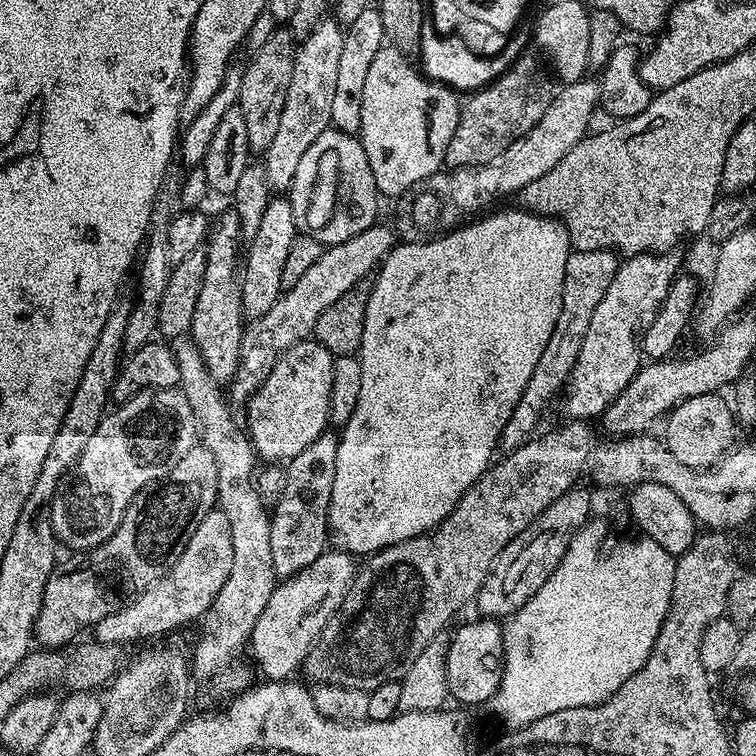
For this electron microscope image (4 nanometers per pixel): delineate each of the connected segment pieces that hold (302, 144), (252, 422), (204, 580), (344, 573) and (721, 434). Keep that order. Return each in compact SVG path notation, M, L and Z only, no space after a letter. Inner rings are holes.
M325 18L296 49L296 61L278 131L275 132L274 142L262 153L264 173L273 193L284 194L289 191L294 173L301 164L302 154L306 154L306 150L310 150L310 146L318 142L318 134L325 132L331 125L330 109L338 83L338 65L343 41L344 28L340 21Z
M315 338L298 342L278 358L266 382L248 399L246 431L261 461L294 459L329 427L330 390L334 378L334 357Z
M213 510L202 518L198 530L190 534L190 542L186 542L186 550L174 562L172 568L167 569L157 580L152 581L143 592L140 592L122 610L114 610L114 614L106 614L94 625L95 643L117 646L116 644L136 644L139 640L152 642L155 636L164 636L167 632L172 632L175 628L180 628L183 624L188 624L191 620L199 621L207 612L214 598L218 598L218 590L226 586L226 578L230 578L230 566L234 566L234 542L230 538L230 522L226 514L219 510Z
M326 550L318 558L314 558L314 562L310 562L310 566L306 566L306 570L302 570L298 574L289 576L286 579L283 579L280 583L277 583L274 594L270 594L270 602L266 602L266 610L262 610L262 618L258 618L258 622L252 631L252 638L250 641L250 656L253 656L253 658L256 659L257 665L255 664L255 667L258 669L258 672L258 667L260 667L260 672L262 675L264 675L261 677L267 678L268 680L286 680L295 677L297 675L295 672L299 670L300 663L302 663L304 659L306 661L309 659L314 645L321 639L321 637L323 637L324 628L330 622L330 618L342 606L342 602L346 598L346 594L352 585L352 579L356 576L358 571L358 564L355 564L355 562L352 561L355 559L353 559L349 553L343 550L335 550L336 552L332 551L333 550Z
M714 392L698 394L694 398L686 398L668 413L663 421L662 439L670 454L678 458L678 462L686 462L686 466L695 468L708 468L733 447L737 439L738 420L733 405L729 401L727 404L722 397Z

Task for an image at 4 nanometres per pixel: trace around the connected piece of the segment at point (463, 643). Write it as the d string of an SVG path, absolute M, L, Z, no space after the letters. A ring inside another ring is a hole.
M475 619L462 625L448 640L448 694L460 704L487 705L498 690L504 674L504 630L495 619Z

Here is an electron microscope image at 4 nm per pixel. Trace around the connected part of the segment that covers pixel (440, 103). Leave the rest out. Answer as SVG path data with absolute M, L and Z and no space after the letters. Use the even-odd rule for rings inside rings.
M386 46L378 50L374 63L370 65L362 94L362 126L358 139L365 148L366 158L369 159L374 182L381 197L399 198L409 188L414 188L418 182L430 178L430 174L445 167L444 152L450 146L450 138L454 138L454 130L460 121L462 100L456 96L459 95L448 85L425 78L421 69L396 48Z

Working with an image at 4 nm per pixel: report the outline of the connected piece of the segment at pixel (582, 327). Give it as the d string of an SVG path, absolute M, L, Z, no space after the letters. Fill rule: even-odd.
M611 250L573 251L569 255L566 278L562 282L562 310L558 310L554 334L550 334L550 342L546 342L546 350L542 350L542 358L538 358L538 366L534 366L534 374L530 374L530 382L526 382L526 390L522 398L518 398L518 406L514 406L514 414L510 414L500 435L499 447L504 448L505 453L513 452L527 440L533 439L544 407L567 385L574 370L574 362L578 362L578 350L582 350L582 342L586 339L590 318L594 315L598 302L602 302L602 294L606 294L617 267L617 253Z

